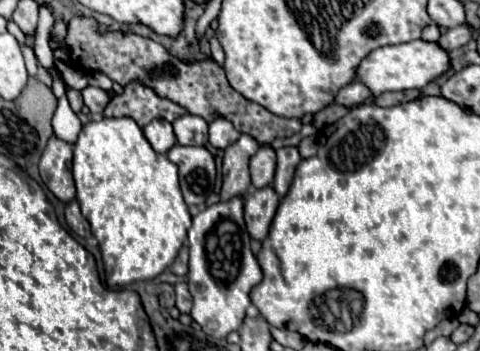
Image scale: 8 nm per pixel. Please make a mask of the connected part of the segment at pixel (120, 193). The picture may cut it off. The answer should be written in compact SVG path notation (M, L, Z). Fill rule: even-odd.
M103 117L101 121L87 123L73 147L71 169L77 185L77 201L99 241L107 285L123 287L127 283L155 279L175 261L187 239L187 229L191 227L191 215L179 189L177 165L173 165L165 155L155 153L141 127L129 117Z

